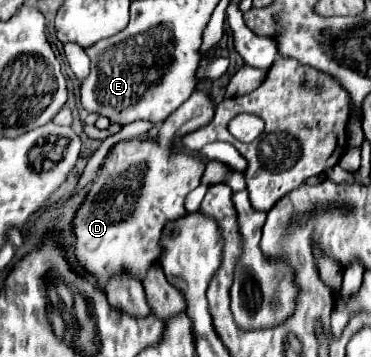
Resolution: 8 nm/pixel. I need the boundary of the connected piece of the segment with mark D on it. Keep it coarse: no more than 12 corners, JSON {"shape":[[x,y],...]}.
{"shape":[[194,91],[158,141],[110,149],[74,219],[76,259],[104,289],[144,279],[206,160],[170,145],[208,125]]}

